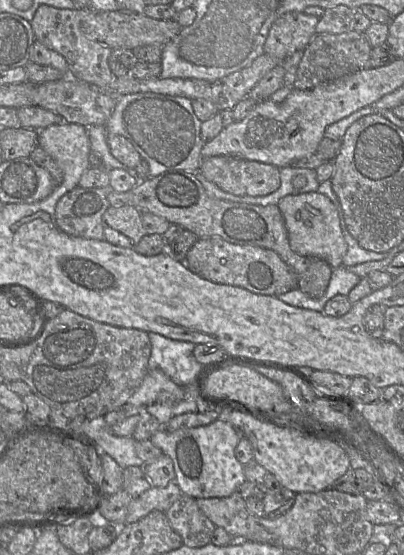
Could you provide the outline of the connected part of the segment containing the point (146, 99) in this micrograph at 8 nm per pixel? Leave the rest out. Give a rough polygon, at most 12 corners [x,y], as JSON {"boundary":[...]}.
{"boundary":[[115,96],[106,126],[88,127],[90,167],[125,169],[109,133],[147,161],[150,178],[199,172],[205,142],[191,99]]}

